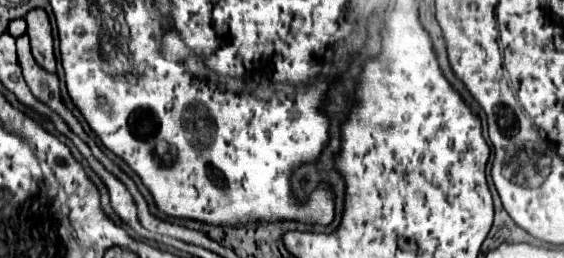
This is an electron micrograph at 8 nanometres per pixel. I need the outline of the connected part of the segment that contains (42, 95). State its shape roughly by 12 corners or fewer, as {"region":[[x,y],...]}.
{"region":[[16,38],[18,62],[30,90],[62,116],[56,72],[44,72],[30,38]]}

